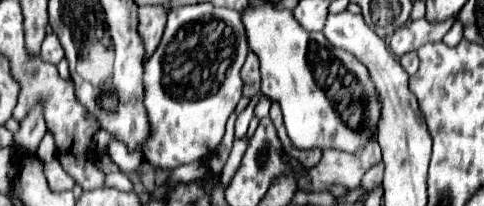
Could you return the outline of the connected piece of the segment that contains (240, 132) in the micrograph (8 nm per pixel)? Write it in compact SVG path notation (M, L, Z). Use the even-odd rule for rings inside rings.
M258 95L256 97L252 97L252 101L250 101L250 105L238 115L238 119L236 119L236 139L240 139L240 137L244 137L246 135L246 131L248 131L248 123L250 123L250 119L252 119L252 115L254 115L254 105L258 103Z

